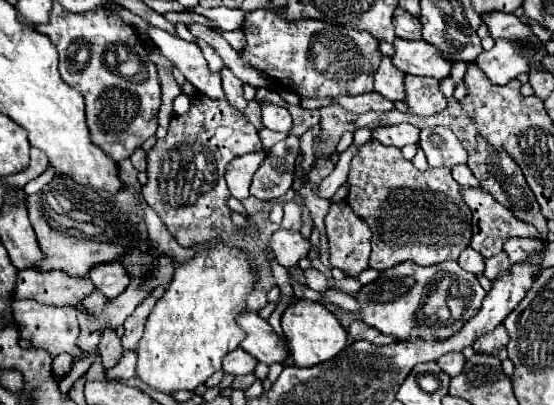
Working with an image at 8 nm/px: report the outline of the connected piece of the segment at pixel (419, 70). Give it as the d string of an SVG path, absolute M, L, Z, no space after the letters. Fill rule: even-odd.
M396 38L394 48L396 54L392 56L392 62L396 68L400 68L406 74L442 80L452 70L452 62L424 40Z

